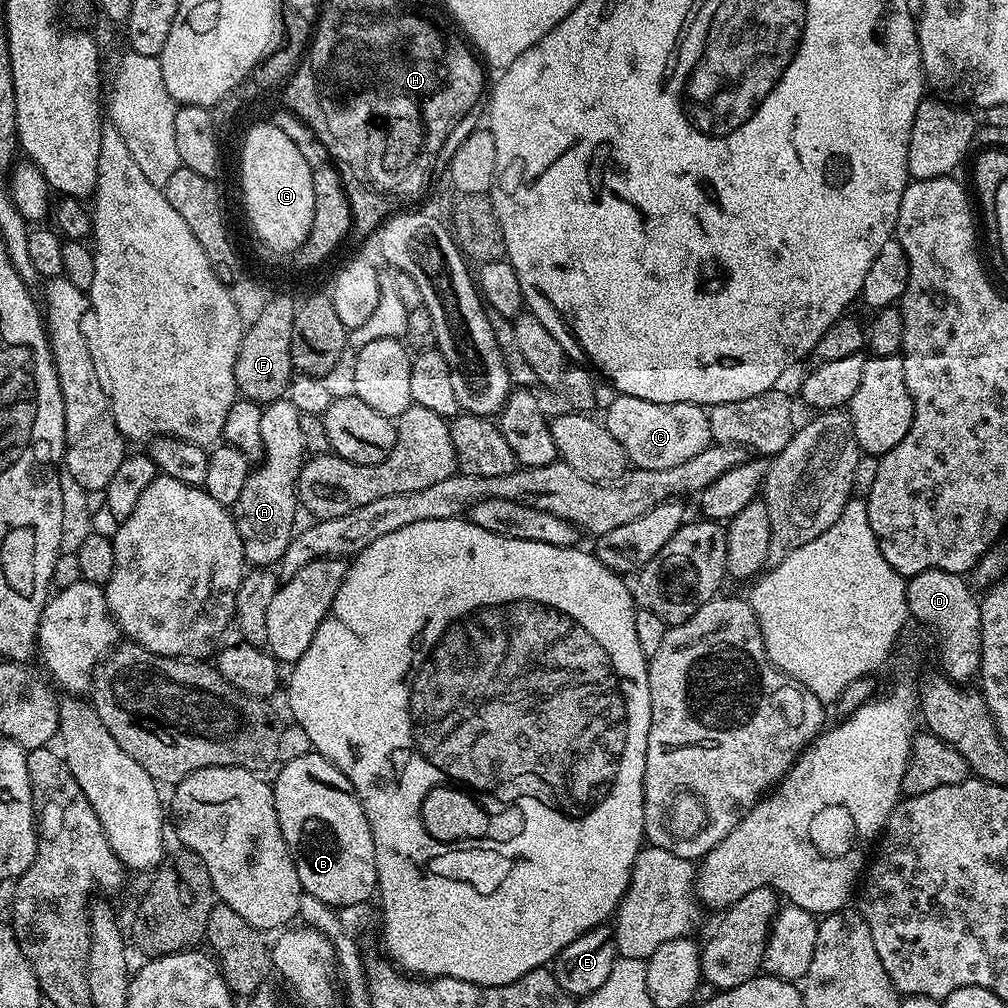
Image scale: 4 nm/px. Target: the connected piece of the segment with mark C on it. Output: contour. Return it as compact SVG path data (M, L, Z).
M617 395L616 401L608 408L608 420L606 427L614 438L622 446L622 450L628 455L629 461L636 468L646 470L666 470L670 466L678 466L706 450L713 443L710 434L710 422L708 413L698 404L659 404L658 402L646 402L646 398L634 398L633 396Z

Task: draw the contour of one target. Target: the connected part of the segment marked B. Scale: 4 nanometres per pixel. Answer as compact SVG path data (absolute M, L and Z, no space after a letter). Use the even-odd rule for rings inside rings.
M315 750L302 758L283 761L279 768L276 780L271 781L274 810L278 810L278 826L282 826L282 838L286 838L288 849L292 851L301 889L332 908L352 908L371 896L373 899L378 888L374 838L370 834L370 822L362 810L362 802L356 797L354 786L346 774Z

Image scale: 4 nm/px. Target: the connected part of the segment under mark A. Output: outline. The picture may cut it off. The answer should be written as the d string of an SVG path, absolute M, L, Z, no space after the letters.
M281 398L272 404L263 405L263 409L264 461L249 471L246 486L242 486L242 494L238 494L238 502L234 506L234 519L242 538L245 561L252 566L276 566L279 565L282 554L286 554L286 546L292 541L294 529L297 527L296 480L300 477L300 468L304 465L306 453L302 442L302 414L296 409L294 402Z

